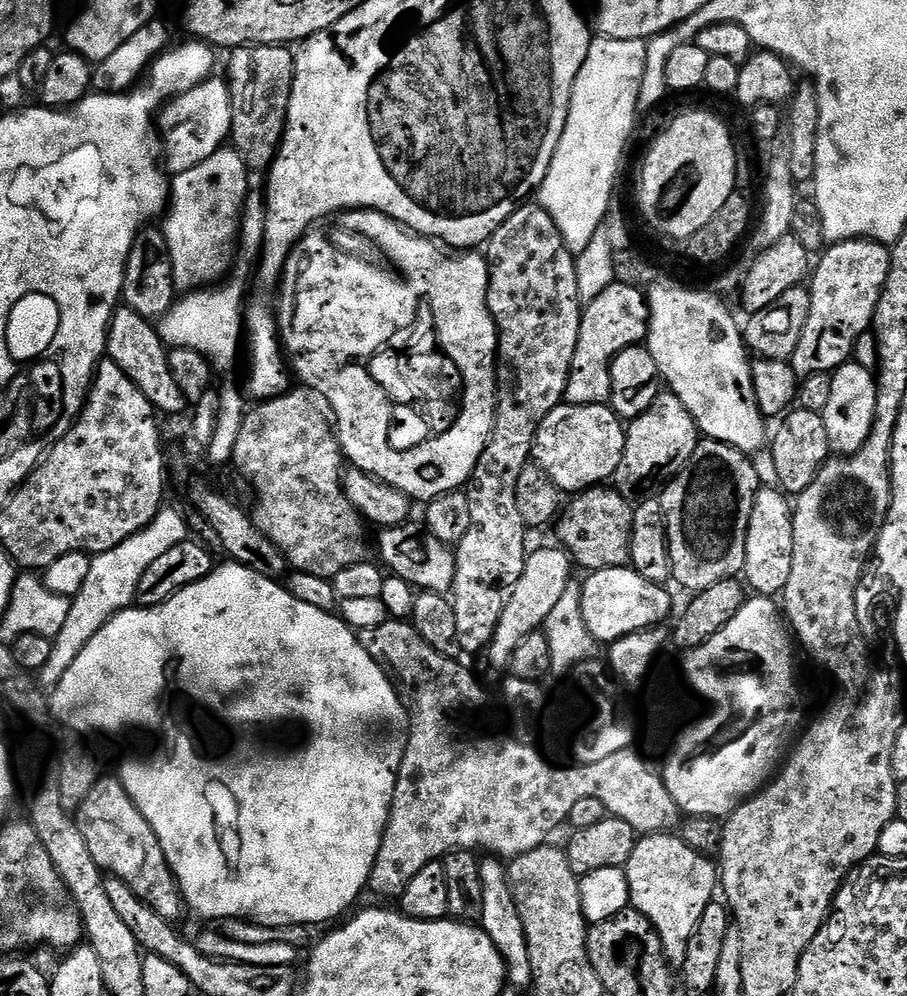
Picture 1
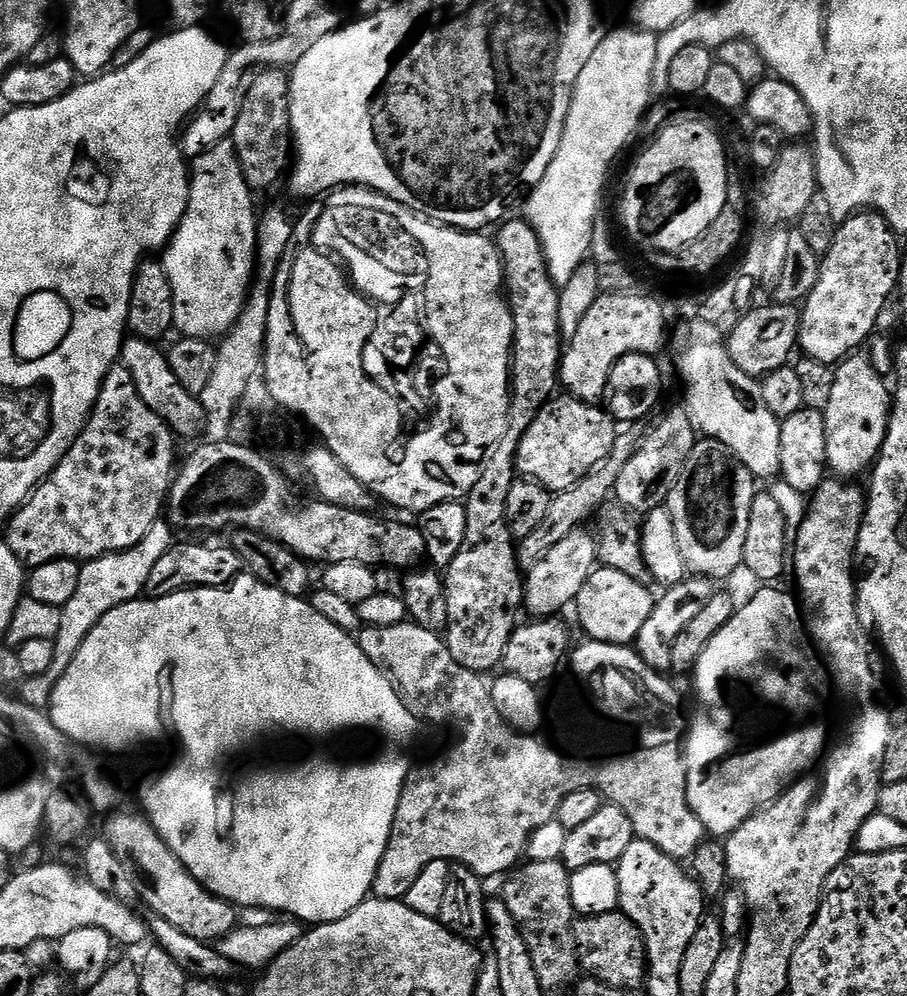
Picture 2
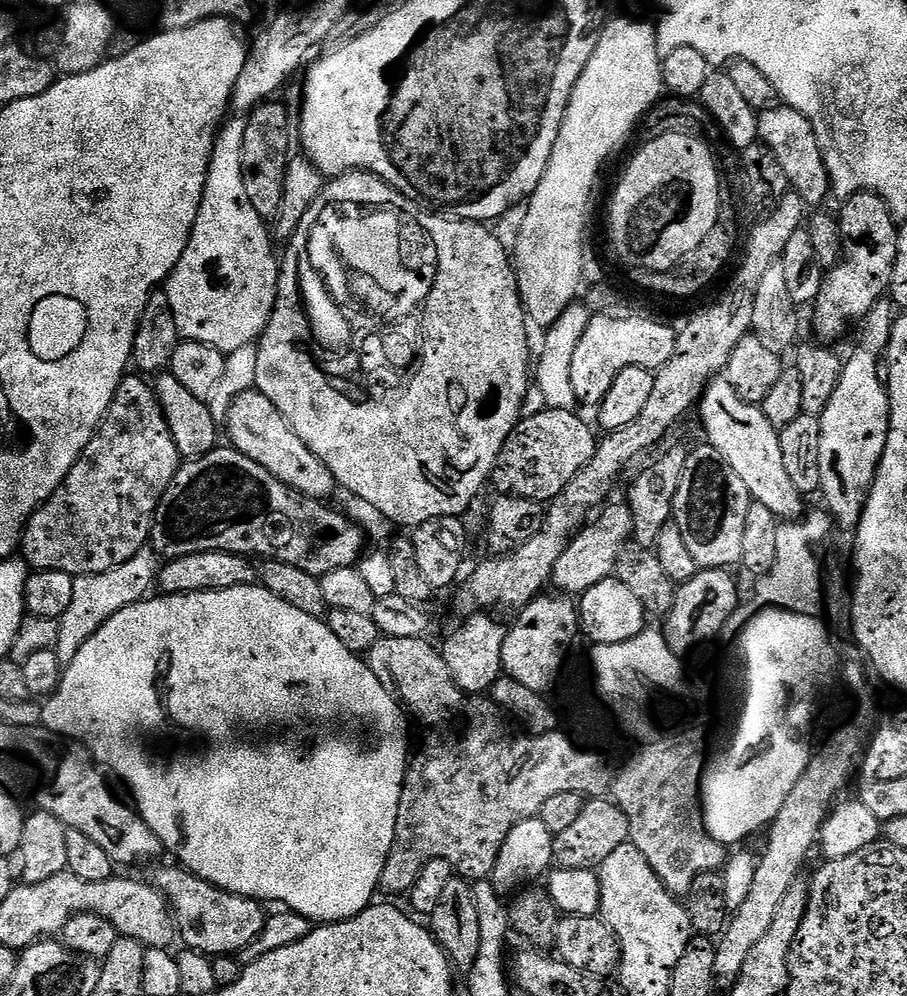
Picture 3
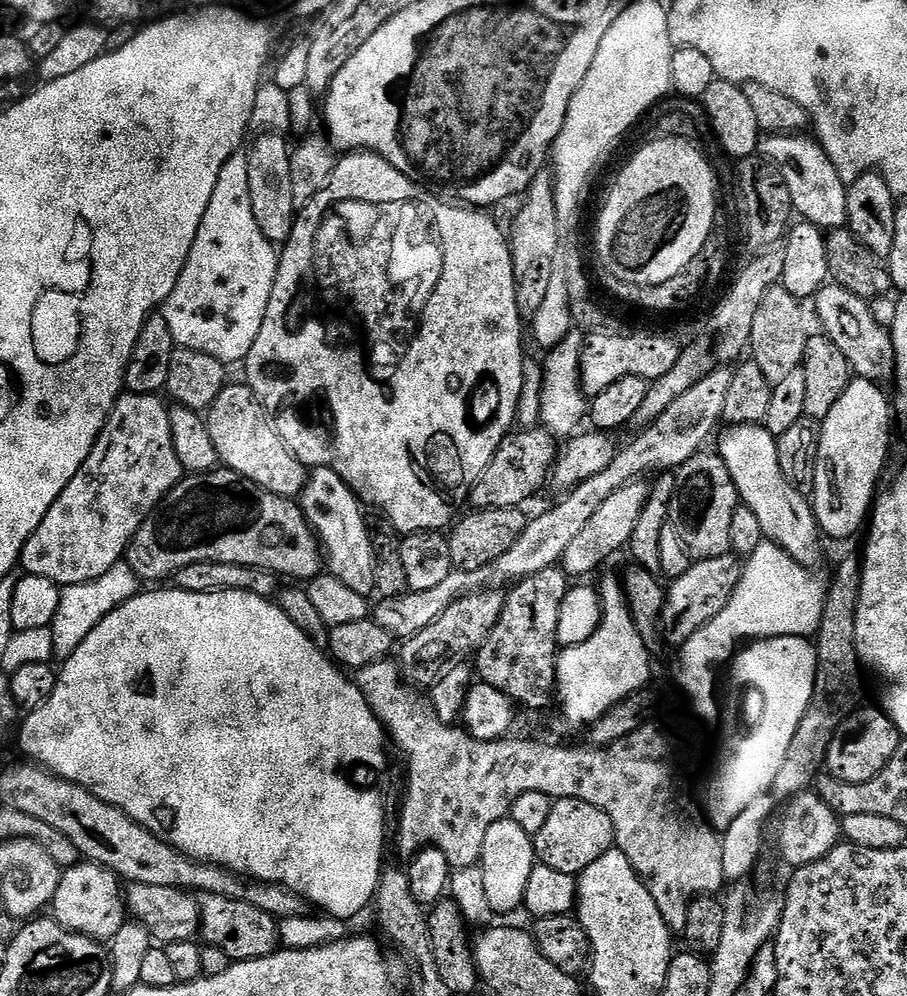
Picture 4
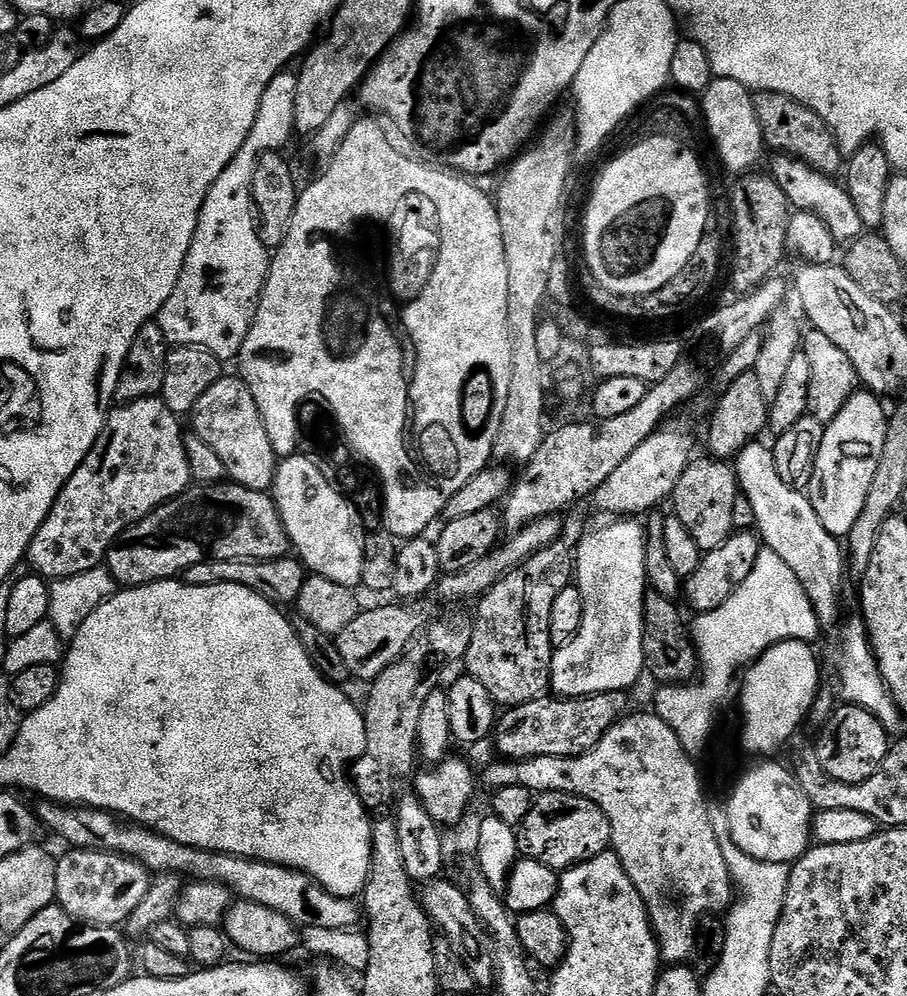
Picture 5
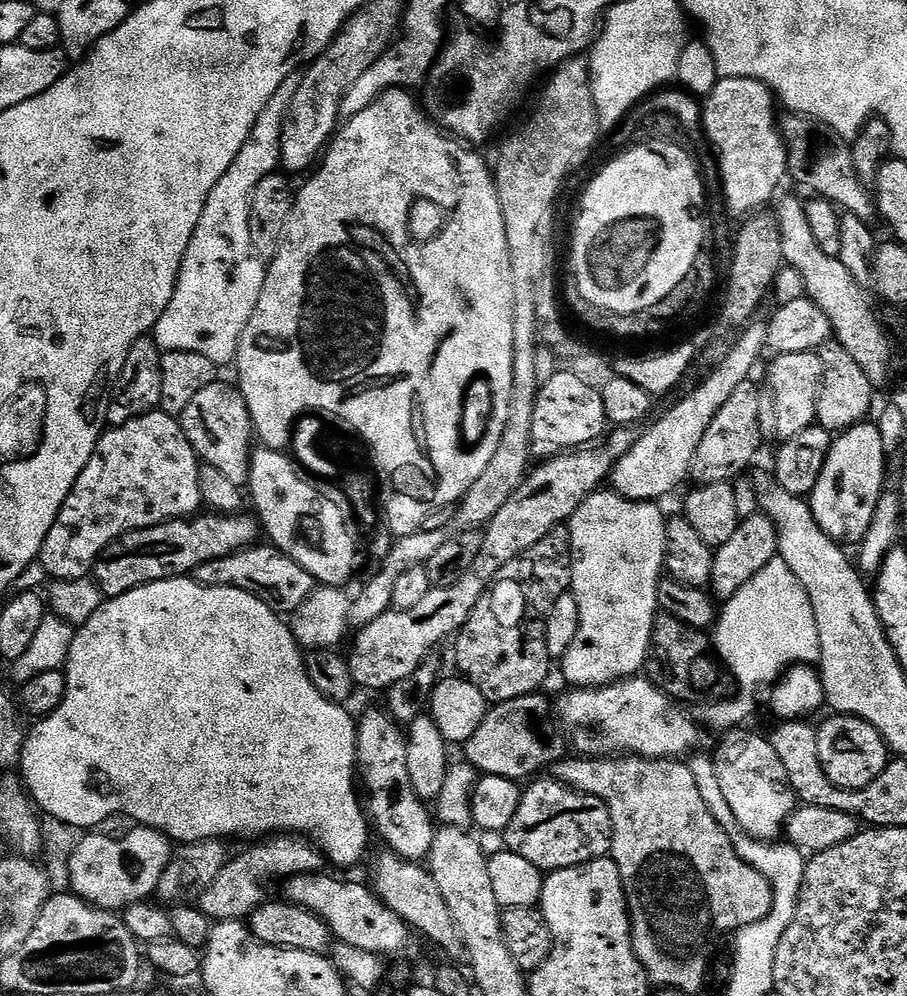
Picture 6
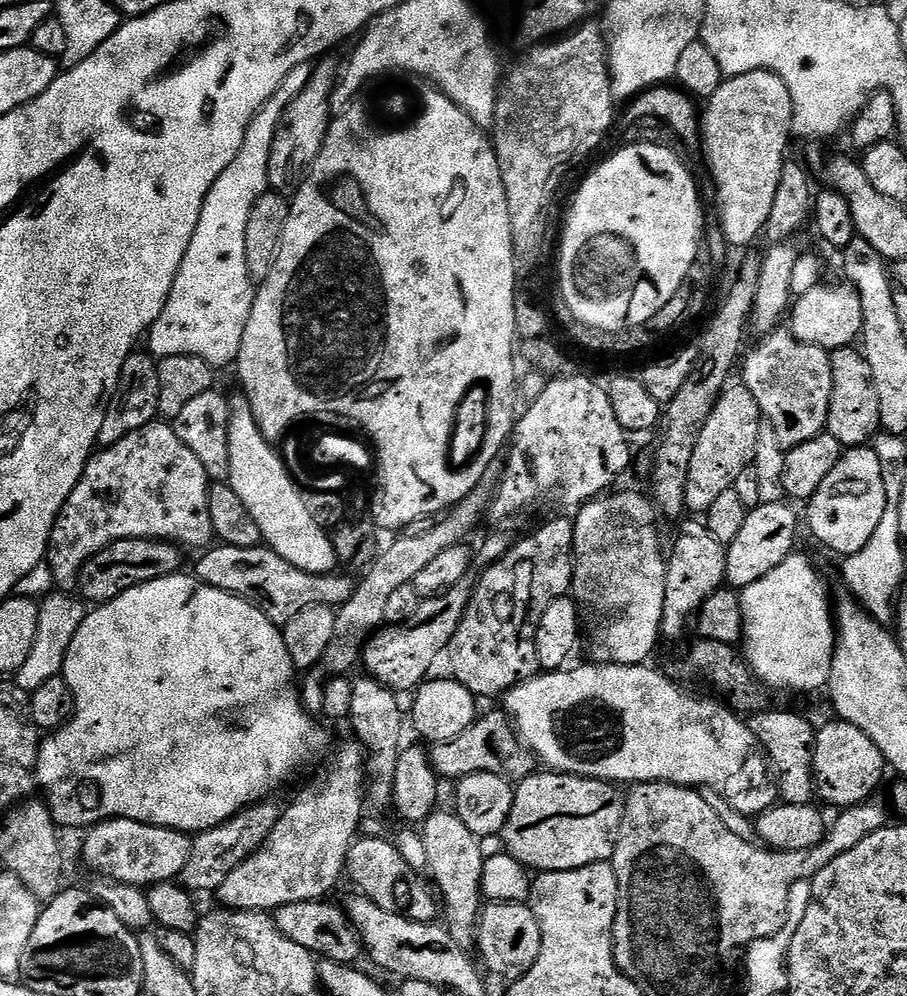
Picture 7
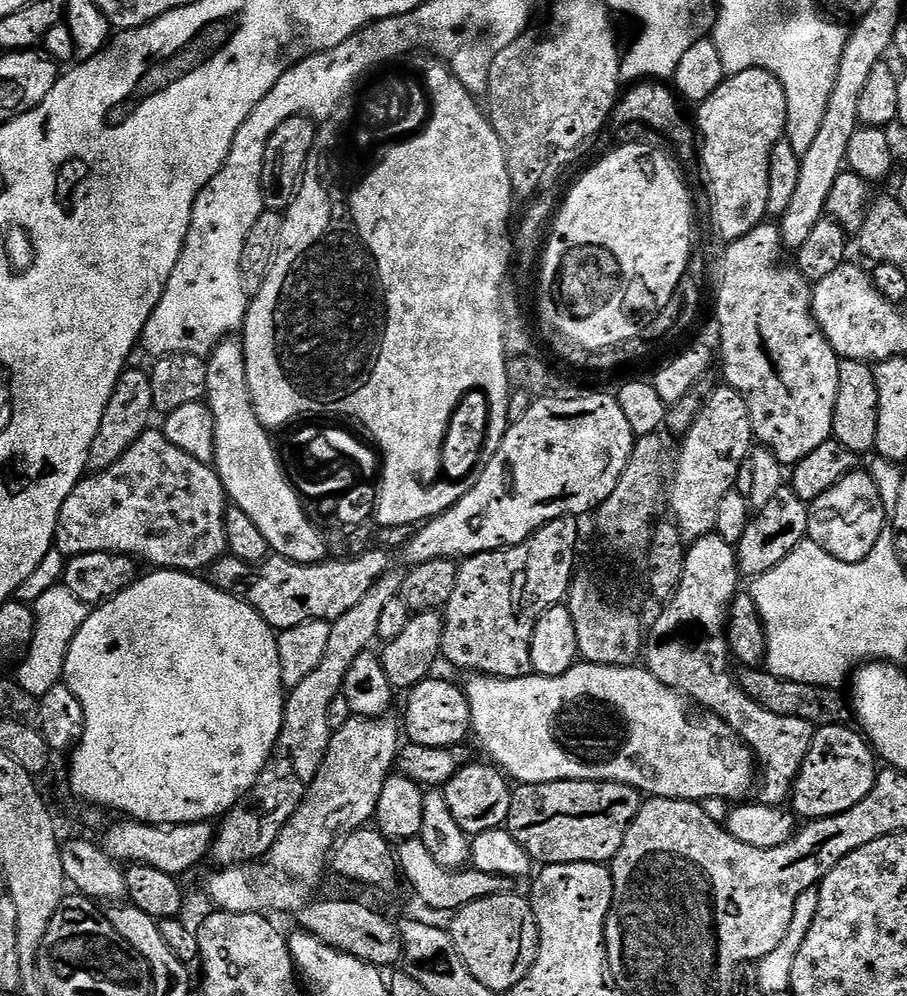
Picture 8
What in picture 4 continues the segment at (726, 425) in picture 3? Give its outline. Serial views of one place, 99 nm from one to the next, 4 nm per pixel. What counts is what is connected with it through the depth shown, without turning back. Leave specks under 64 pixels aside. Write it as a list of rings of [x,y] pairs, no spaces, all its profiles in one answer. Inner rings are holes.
[[[737,424],[720,440],[718,454],[734,478],[743,507],[754,510],[758,522],[762,522],[765,537],[790,553],[799,564],[816,566],[820,560],[822,533],[816,523],[809,497],[798,491],[782,474],[778,466],[777,437],[772,436],[760,424]]]

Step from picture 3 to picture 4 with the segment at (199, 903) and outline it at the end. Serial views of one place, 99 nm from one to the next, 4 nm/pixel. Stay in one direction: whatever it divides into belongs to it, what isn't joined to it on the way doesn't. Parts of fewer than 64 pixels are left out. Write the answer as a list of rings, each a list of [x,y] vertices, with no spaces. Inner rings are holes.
[[[203,893],[200,902],[199,935],[204,944],[218,946],[234,962],[237,960],[253,960],[268,956],[277,951],[280,944],[280,930],[276,917],[266,914],[258,906],[250,906],[250,902],[242,902],[234,898],[224,898],[222,894]]]

